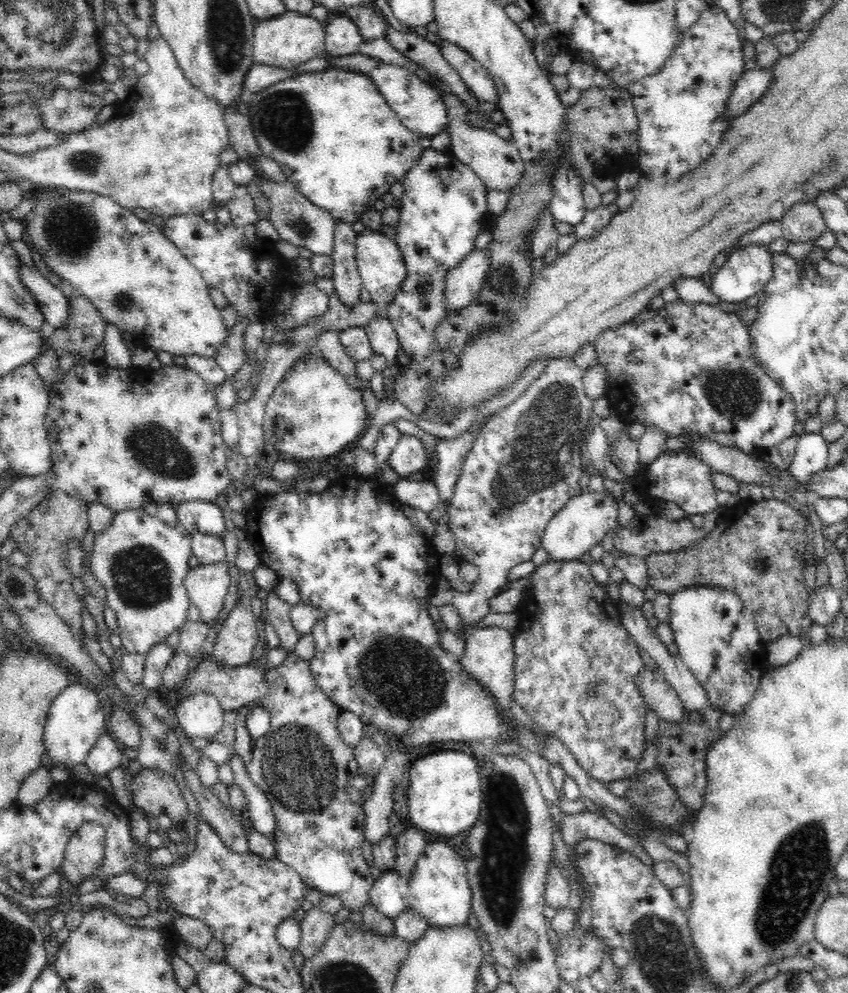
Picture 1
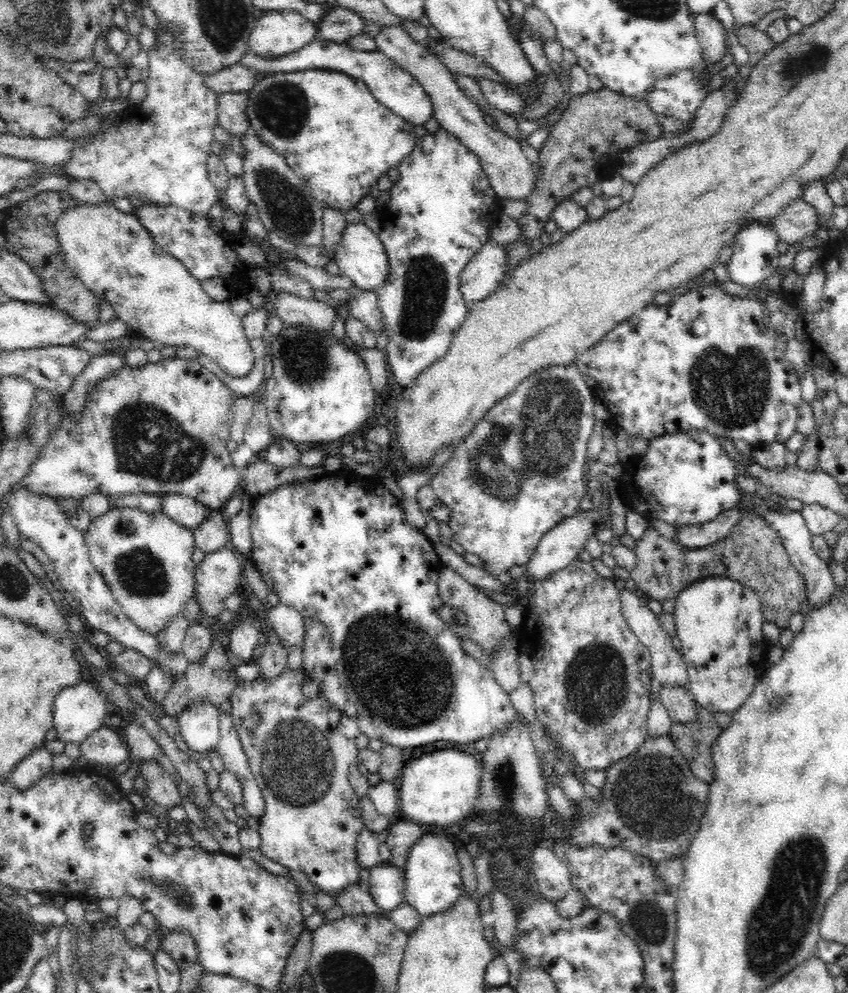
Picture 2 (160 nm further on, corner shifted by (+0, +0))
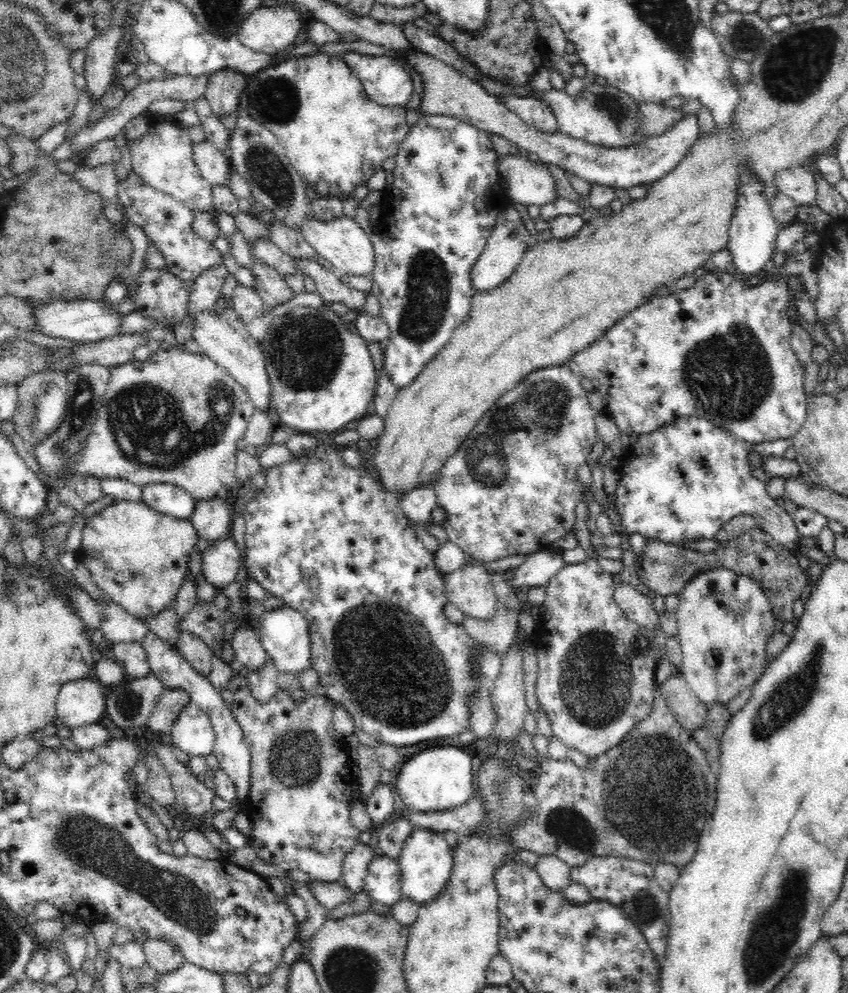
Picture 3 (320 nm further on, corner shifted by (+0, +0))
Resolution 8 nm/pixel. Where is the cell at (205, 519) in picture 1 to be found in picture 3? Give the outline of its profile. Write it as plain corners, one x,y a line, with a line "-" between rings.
150,483
141,488
142,502
175,519
188,519
195,500
183,488
170,483

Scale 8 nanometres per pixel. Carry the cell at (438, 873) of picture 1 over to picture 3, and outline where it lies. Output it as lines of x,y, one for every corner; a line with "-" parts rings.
422,827
414,828
397,858
401,870
401,895
419,905
436,898
448,882
453,865
453,849
439,833

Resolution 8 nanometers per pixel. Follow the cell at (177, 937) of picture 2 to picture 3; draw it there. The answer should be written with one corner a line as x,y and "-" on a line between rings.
148,940
143,944
143,951
146,964
154,968
157,974
176,970
185,961
178,947
164,940

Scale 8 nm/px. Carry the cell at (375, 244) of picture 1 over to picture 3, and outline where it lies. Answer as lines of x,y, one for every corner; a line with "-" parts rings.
312,215
308,216
308,224
300,228
304,241
308,242
320,257
333,265
339,275
353,274
361,278
371,274
374,269
374,243
371,235
362,230
353,218
336,218
332,222
321,222

